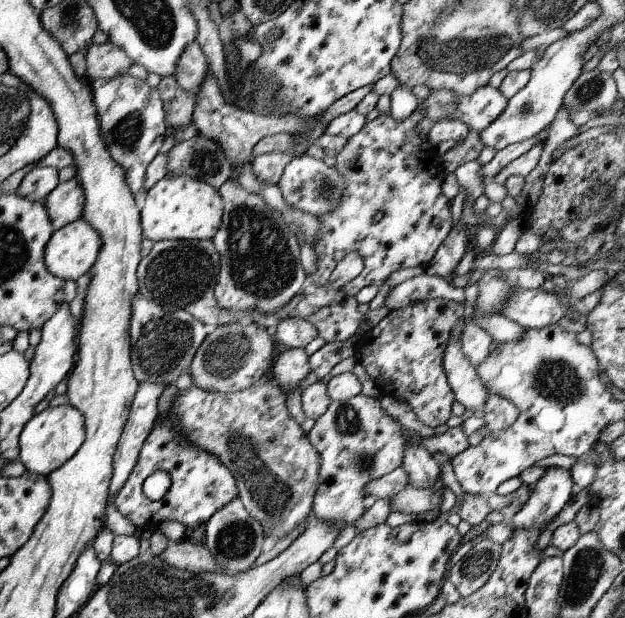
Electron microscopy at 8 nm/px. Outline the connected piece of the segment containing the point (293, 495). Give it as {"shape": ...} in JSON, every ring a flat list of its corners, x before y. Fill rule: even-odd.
{"shape":[[267,376,261,382,249,386,247,390,231,392,227,396,211,394,195,386,177,392,179,394,173,398,169,410,157,414,155,426,159,426,161,420,171,422,173,430,179,436,183,436,187,444,193,444,213,454,225,466,225,470,229,470,229,474,237,484,237,498,241,500,245,512,261,524,265,538,271,536,275,542,279,542,281,538,289,536,299,524,303,524,311,514,311,502,317,486,319,456,315,448,311,448,307,434,301,430,301,426,289,416,285,408,287,400,277,382,271,376]]}

